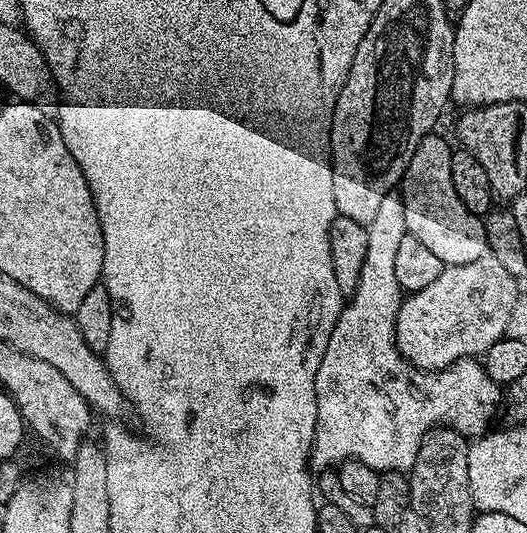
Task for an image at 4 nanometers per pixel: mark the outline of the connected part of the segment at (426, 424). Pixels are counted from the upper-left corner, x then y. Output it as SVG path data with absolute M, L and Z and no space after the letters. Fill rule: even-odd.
M393 191L382 199L374 219L366 226L366 259L362 259L362 273L358 287L347 298L338 319L330 331L330 343L321 355L312 386L314 398L314 428L310 461L317 470L339 466L342 461L361 461L366 467L386 472L411 470L424 436L437 427L458 431L469 439L477 439L489 432L496 408L500 405L501 386L486 375L483 364L465 359L445 369L419 369L401 355L396 346L396 320L402 300L402 290L394 276L394 258L402 239L408 234L404 198Z

